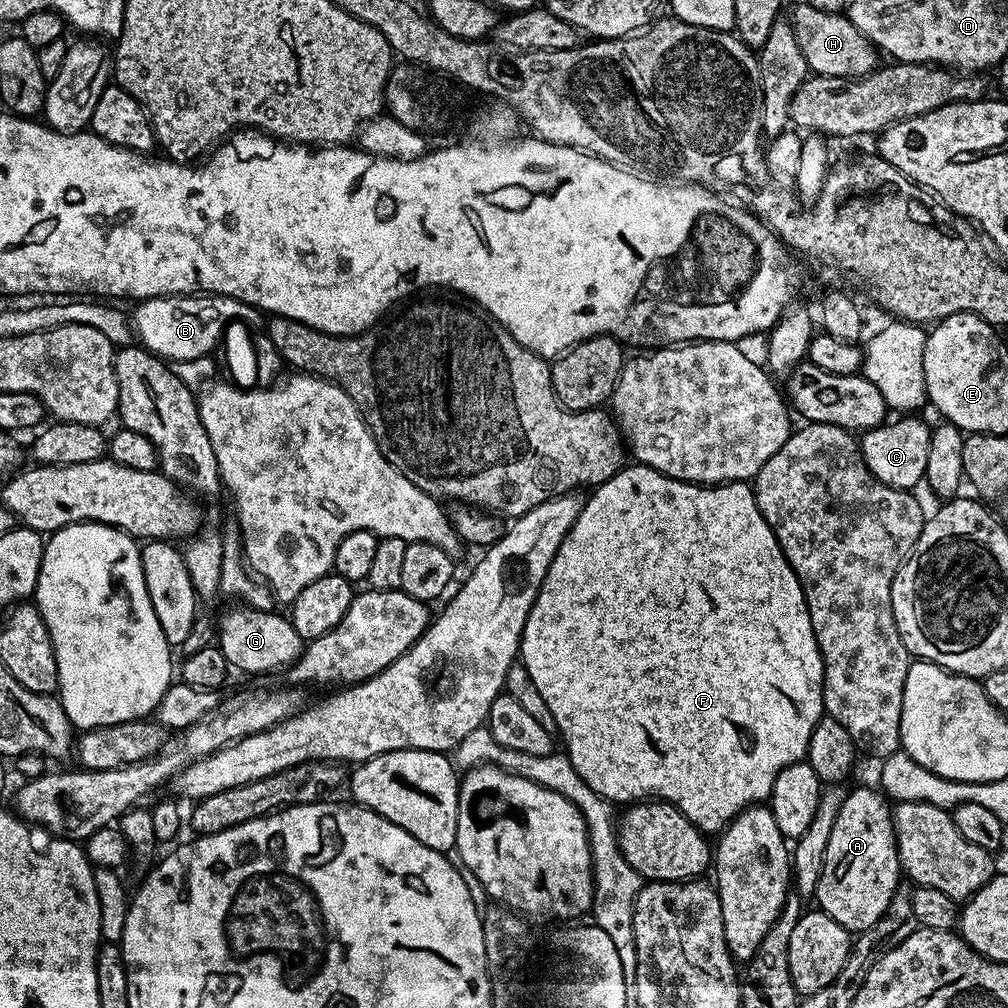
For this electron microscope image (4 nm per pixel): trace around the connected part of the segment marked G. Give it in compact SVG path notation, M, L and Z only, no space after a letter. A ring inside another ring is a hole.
M239 607L218 620L218 646L229 665L240 672L276 672L295 664L304 651L305 641L294 630L291 619L283 620L276 610Z

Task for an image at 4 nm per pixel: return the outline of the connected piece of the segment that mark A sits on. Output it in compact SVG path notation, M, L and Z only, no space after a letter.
M856 788L845 795L842 810L838 810L838 818L834 818L822 878L818 878L818 890L814 897L815 903L820 903L817 904L819 911L834 918L834 922L841 924L849 934L859 934L874 926L887 910L897 889L890 886L892 882L870 880L870 874L880 872L880 866L884 866L884 860L892 856L892 847L895 846L890 844L890 838L886 838L888 828L874 822L892 818L893 805L883 792L872 788Z

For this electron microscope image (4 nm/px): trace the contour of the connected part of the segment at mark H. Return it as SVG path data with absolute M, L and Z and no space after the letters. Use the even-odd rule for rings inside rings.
M807 2L800 5L790 15L790 23L798 38L798 46L806 58L809 69L817 76L843 76L855 78L869 76L878 67L878 49L848 21L847 15L840 12L823 12Z

